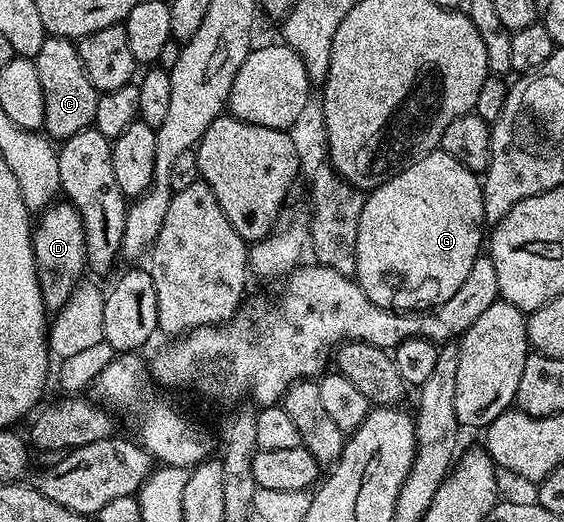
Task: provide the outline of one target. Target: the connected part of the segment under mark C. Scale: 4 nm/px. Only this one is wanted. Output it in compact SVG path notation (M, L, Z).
M47 36L44 47L32 58L36 75L40 75L40 91L44 93L45 136L61 143L80 131L91 128L96 115L98 89L92 87L80 63L78 46L71 38Z

